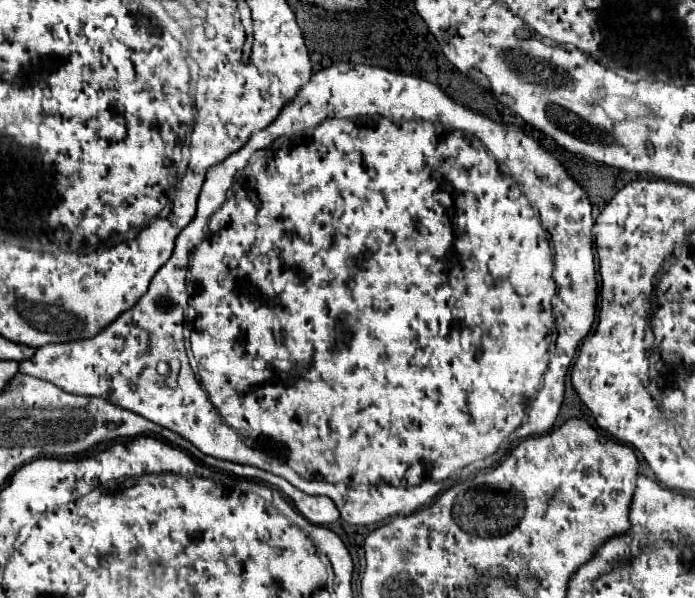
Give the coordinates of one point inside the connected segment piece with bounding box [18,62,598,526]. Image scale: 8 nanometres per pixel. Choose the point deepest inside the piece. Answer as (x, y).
(387, 232)

